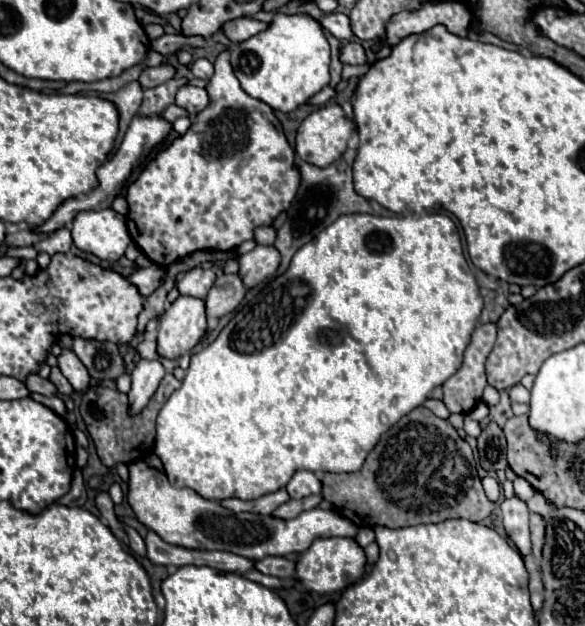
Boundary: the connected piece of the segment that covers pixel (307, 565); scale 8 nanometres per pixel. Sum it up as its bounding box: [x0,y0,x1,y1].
[294,537,366,593]

